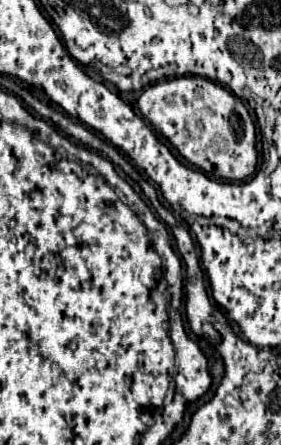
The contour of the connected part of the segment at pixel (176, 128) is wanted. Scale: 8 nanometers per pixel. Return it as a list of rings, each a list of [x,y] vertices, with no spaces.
[[[199,76],[163,80],[149,86],[139,96],[137,106],[141,114],[179,150],[179,154],[203,172],[229,182],[243,182],[255,174],[255,124],[243,102],[221,84]]]

